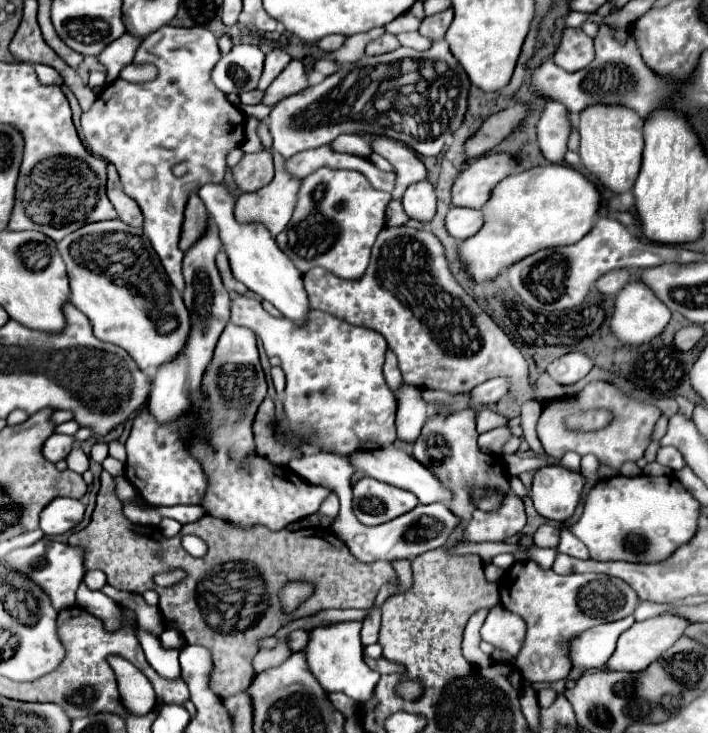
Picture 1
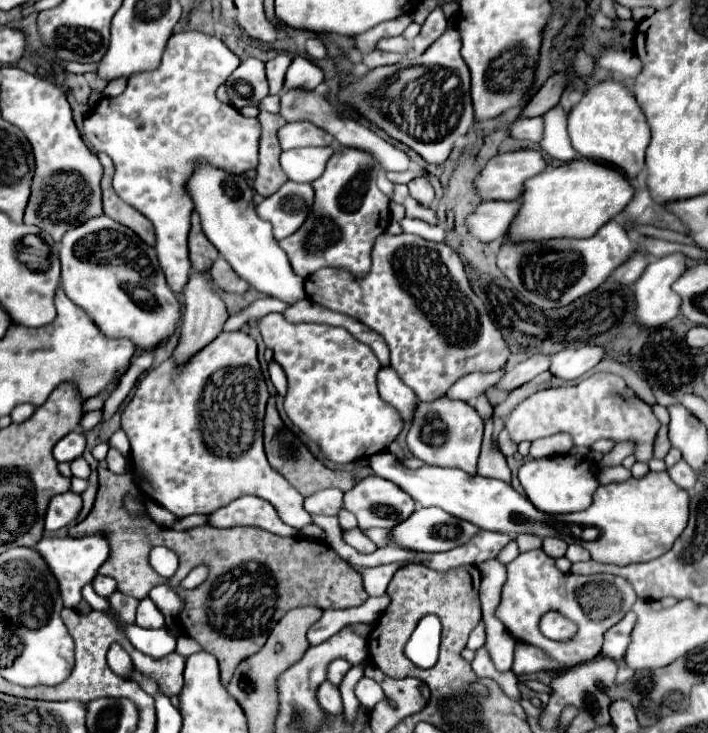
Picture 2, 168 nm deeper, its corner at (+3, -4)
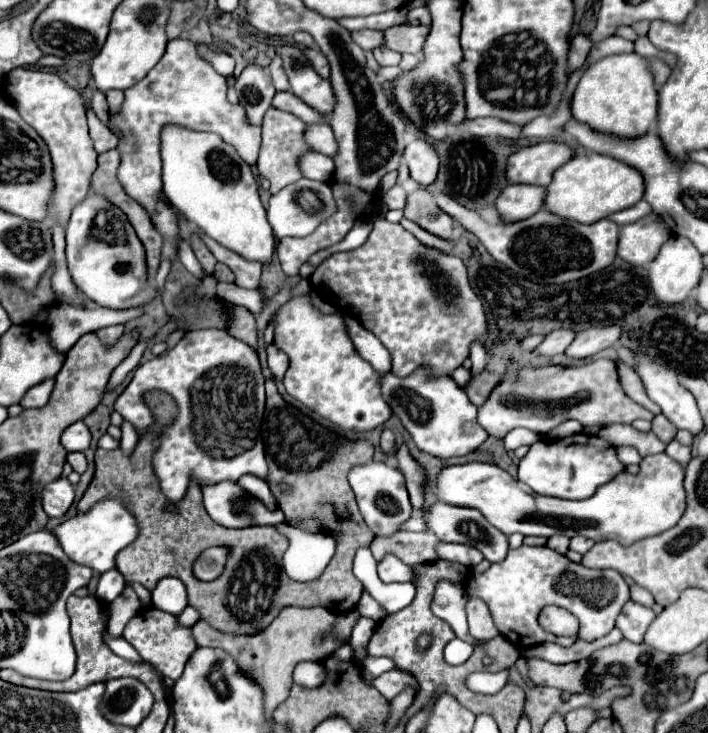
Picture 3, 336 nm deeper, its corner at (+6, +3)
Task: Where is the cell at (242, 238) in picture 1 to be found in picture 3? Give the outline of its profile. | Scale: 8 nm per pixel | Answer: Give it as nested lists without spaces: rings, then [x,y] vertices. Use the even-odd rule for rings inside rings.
[[[165,126],[161,134],[161,158],[163,192],[191,224],[245,260],[261,262],[263,266],[271,264],[275,238],[259,200],[259,186],[251,166],[239,158],[233,146],[225,144],[217,134]]]

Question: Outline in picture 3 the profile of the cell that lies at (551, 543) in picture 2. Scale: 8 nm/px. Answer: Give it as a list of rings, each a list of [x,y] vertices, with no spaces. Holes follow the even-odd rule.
[[[551,536],[551,538],[547,540],[547,546],[553,548],[555,552],[565,554],[567,548],[569,548],[569,538],[567,538],[567,536]]]

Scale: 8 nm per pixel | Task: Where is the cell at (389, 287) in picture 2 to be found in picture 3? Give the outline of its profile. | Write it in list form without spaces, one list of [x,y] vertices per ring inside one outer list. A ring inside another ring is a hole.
[[[385,218],[375,220],[375,226],[363,246],[349,252],[337,252],[323,260],[309,276],[309,282],[323,300],[357,318],[383,342],[383,346],[391,352],[391,372],[397,376],[411,376],[417,368],[427,368],[429,376],[451,376],[453,370],[469,358],[469,346],[487,338],[487,318],[479,298],[469,286],[463,260],[455,254],[423,246],[401,224],[391,224]]]

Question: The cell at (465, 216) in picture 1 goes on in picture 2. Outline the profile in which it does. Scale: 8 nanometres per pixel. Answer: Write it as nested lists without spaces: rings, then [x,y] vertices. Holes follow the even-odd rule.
[[[484,201],[468,217],[468,229],[484,243],[500,241],[508,235],[518,211],[520,201]]]

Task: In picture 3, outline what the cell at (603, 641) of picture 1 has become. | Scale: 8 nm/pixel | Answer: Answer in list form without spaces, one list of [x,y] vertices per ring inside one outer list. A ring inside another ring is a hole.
[[[629,600],[623,606],[623,610],[621,610],[615,626],[621,630],[621,634],[623,634],[625,640],[641,642],[643,634],[647,632],[647,628],[649,628],[649,624],[651,624],[653,618],[655,618],[655,614],[653,614],[651,608],[641,606],[641,604]]]

